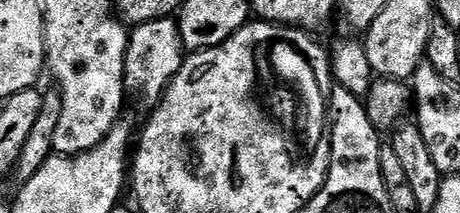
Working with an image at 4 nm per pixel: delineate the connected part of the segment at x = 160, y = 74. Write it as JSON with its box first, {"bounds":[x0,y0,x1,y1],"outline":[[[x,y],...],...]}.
{"bounds":[124,16,186,111],"outline":[[[175,16],[150,19],[150,23],[131,26],[124,64],[124,87],[129,98],[136,97],[136,105],[143,111],[151,111],[163,97],[168,85],[178,75],[186,56]]]}

